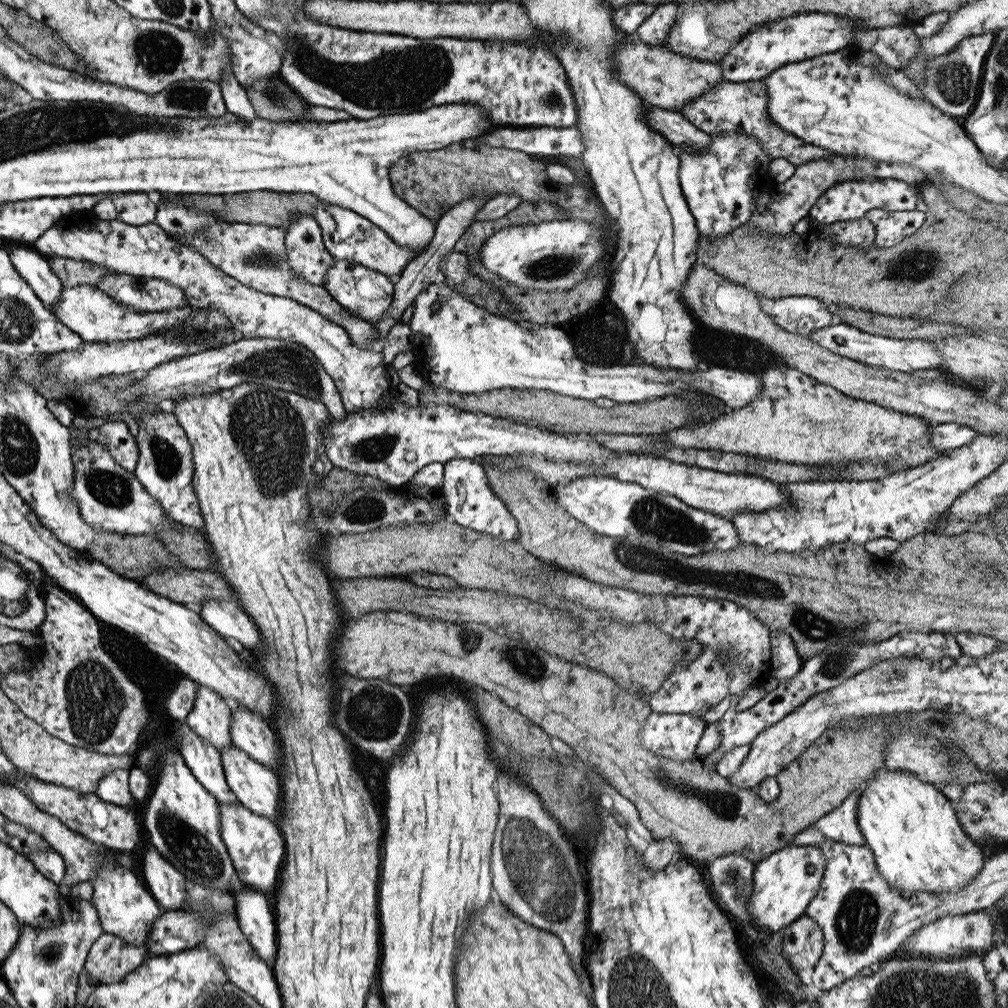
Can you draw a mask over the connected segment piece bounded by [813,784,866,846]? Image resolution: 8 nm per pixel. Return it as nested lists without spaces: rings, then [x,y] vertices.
[[[862,784],[861,788],[854,790],[839,808],[822,816],[822,819],[814,823],[814,828],[818,829],[826,839],[848,845],[863,846],[863,834],[856,820],[858,820],[858,800],[864,788],[866,786]]]

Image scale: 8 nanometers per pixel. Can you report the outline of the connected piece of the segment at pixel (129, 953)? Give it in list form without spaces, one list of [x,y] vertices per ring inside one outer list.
[[[102,933],[90,947],[84,968],[100,985],[120,982],[148,958],[147,949]]]

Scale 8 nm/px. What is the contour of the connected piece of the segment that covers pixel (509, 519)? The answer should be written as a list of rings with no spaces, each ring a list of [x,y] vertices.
[[[455,458],[444,463],[444,482],[442,486],[450,520],[464,528],[485,533],[493,540],[518,541],[517,520],[510,514],[500,497],[490,488],[488,477],[476,459]]]

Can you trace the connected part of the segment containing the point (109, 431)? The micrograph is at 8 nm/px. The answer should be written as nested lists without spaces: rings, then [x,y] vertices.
[[[120,418],[107,419],[107,422],[99,426],[100,433],[108,441],[107,450],[113,459],[126,470],[135,469],[138,462],[138,445],[136,438],[132,436],[128,425]]]

